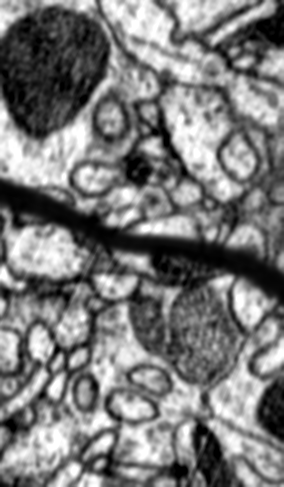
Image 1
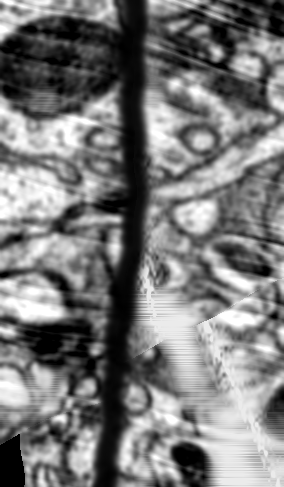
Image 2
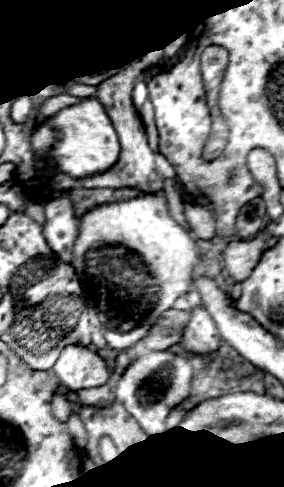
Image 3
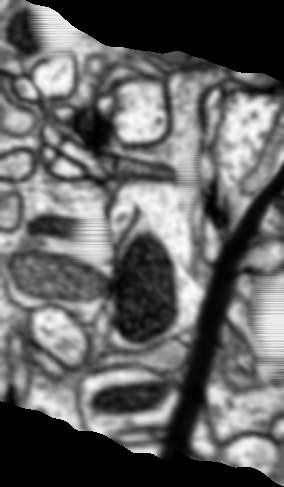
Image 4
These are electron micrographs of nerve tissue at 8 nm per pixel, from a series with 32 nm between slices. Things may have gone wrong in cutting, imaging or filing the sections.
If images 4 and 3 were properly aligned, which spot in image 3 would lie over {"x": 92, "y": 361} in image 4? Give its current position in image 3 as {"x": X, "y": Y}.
{"x": 113, "y": 369}

